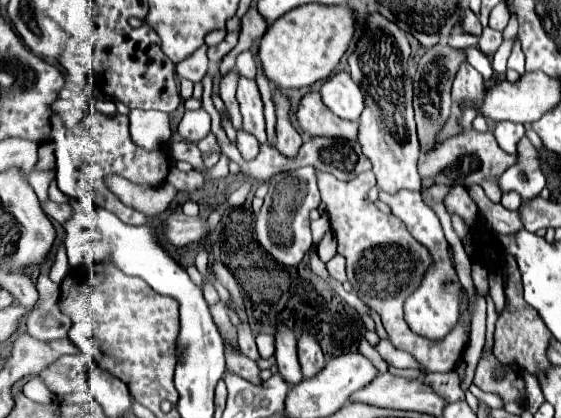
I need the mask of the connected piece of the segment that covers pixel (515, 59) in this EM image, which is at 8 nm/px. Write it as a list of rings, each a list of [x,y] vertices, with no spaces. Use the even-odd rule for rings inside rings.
[[[513,38],[513,50],[511,50],[511,56],[509,56],[509,68],[517,70],[519,74],[525,73],[525,56],[521,49],[519,38]]]

